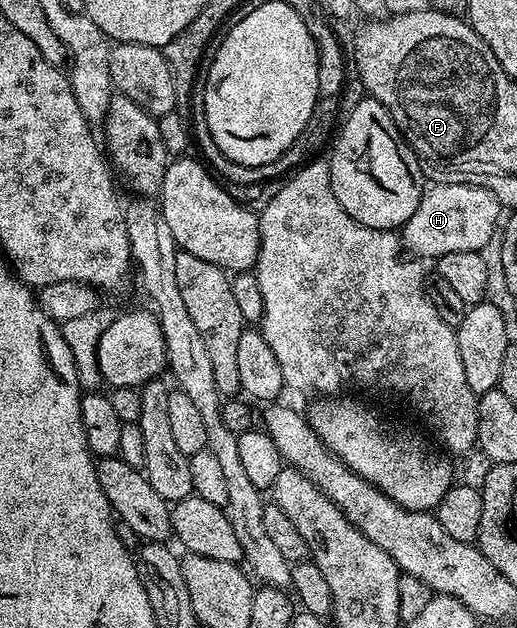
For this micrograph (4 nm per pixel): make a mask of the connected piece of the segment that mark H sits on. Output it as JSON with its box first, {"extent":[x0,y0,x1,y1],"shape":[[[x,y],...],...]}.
{"extent":[400,184,501,261],"shape":[[[431,184],[423,190],[420,206],[402,227],[400,239],[411,256],[426,261],[457,251],[481,252],[497,232],[500,211],[501,202],[487,189],[468,184]]]}

